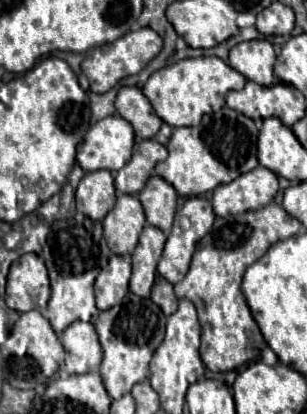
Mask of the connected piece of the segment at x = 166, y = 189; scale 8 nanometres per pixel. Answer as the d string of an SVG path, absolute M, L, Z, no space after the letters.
M154 175L148 179L146 187L140 191L138 197L144 207L148 225L158 227L160 231L164 231L164 235L168 235L176 215L176 201L178 201L176 189L158 175Z

